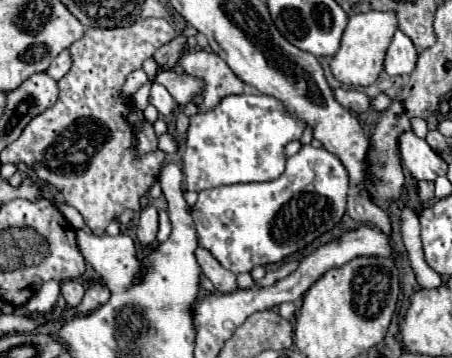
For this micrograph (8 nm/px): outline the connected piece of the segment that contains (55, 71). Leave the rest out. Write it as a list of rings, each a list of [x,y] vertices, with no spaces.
[[[63,50],[63,52],[51,62],[51,66],[47,68],[47,74],[49,74],[53,80],[61,80],[61,78],[69,72],[69,68],[71,68],[71,54],[69,54],[69,50]]]

